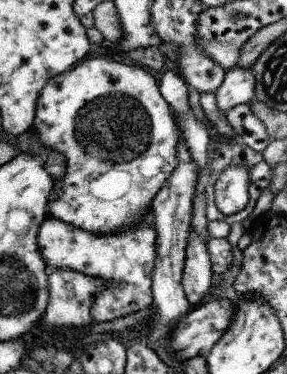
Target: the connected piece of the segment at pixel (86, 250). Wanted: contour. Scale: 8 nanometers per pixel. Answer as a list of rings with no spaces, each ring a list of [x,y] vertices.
[[[149,211],[143,221],[123,233],[95,235],[91,231],[69,225],[60,219],[47,216],[37,233],[37,245],[43,261],[53,269],[71,269],[88,275],[90,278],[105,283],[103,291],[91,303],[91,319],[95,323],[113,321],[127,317],[131,313],[151,308],[152,277],[155,269],[155,215]]]

